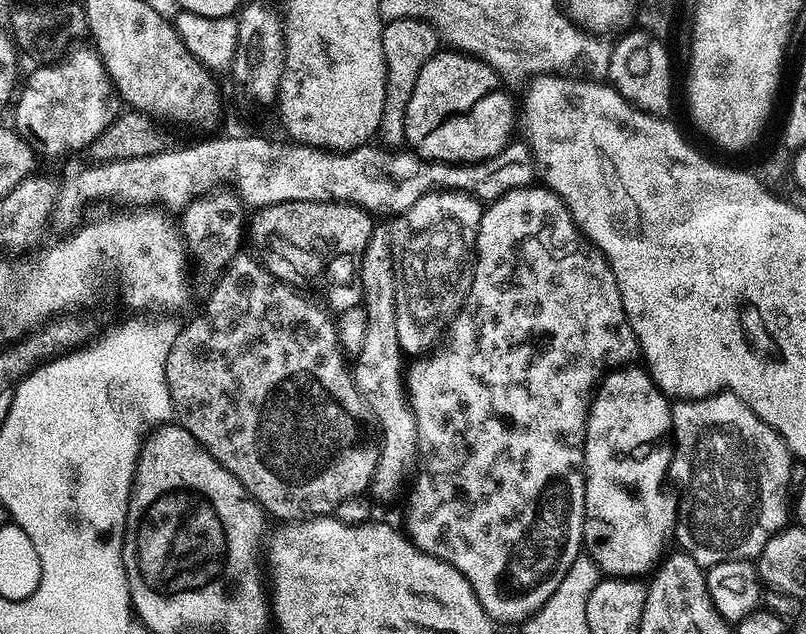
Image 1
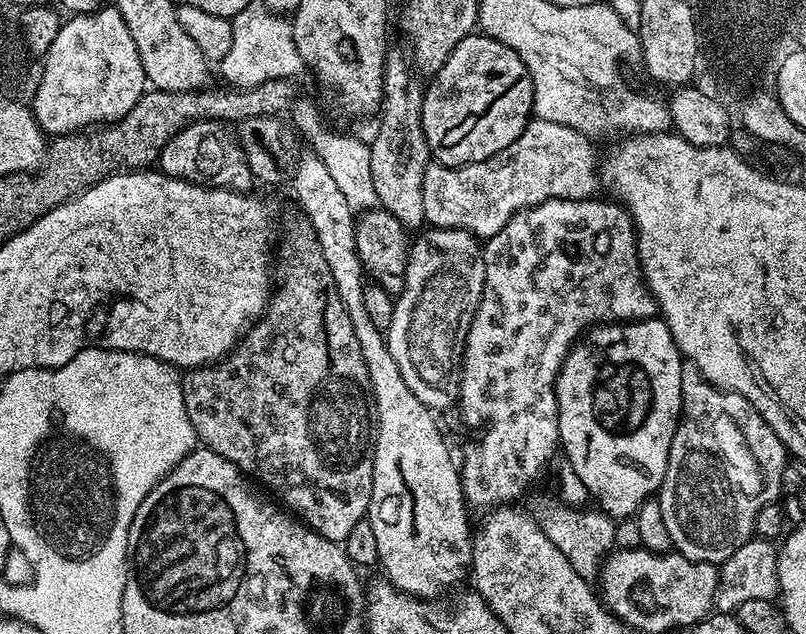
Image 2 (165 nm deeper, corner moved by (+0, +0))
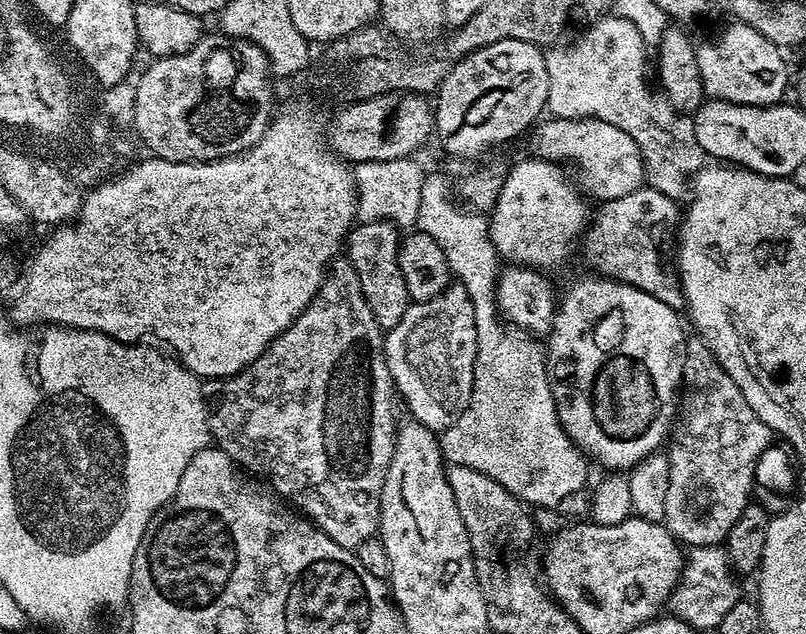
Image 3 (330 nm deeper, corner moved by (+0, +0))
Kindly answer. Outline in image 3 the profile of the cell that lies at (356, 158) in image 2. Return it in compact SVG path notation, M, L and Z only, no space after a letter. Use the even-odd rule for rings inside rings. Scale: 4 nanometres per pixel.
M413 157L394 159L390 162L361 162L353 169L356 181L357 219L368 221L390 220L405 228L415 225L420 206L420 195L425 178L425 169Z

